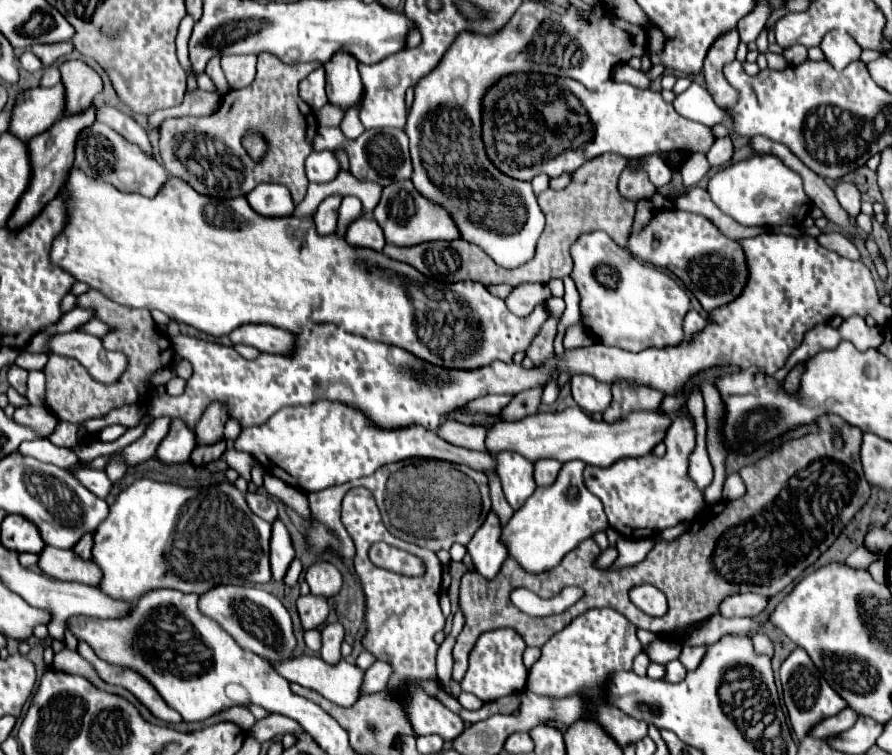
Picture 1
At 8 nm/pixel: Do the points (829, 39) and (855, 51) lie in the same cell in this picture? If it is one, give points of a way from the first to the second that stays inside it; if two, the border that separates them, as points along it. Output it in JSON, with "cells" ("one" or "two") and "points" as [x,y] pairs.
{"cells":"one","points":[[839,50]]}

